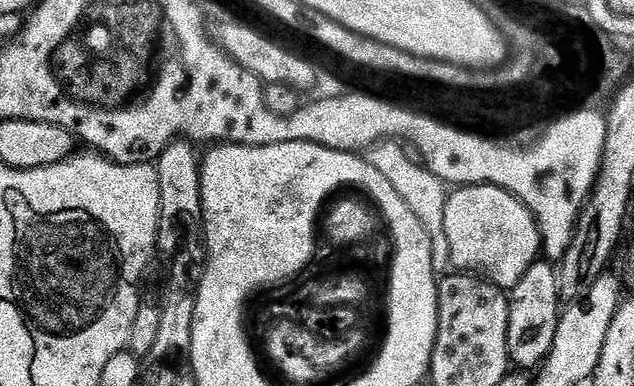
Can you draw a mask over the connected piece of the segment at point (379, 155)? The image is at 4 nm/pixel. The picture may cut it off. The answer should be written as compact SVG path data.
M388 140L372 149L369 160L393 188L409 208L413 208L413 216L425 224L425 232L429 232L429 244L433 248L433 268L436 272L443 272L451 266L451 253L449 252L449 240L445 236L445 204L449 197L448 187L437 176L433 176L427 167L418 161L411 162L412 155L402 150L404 147L398 141Z

